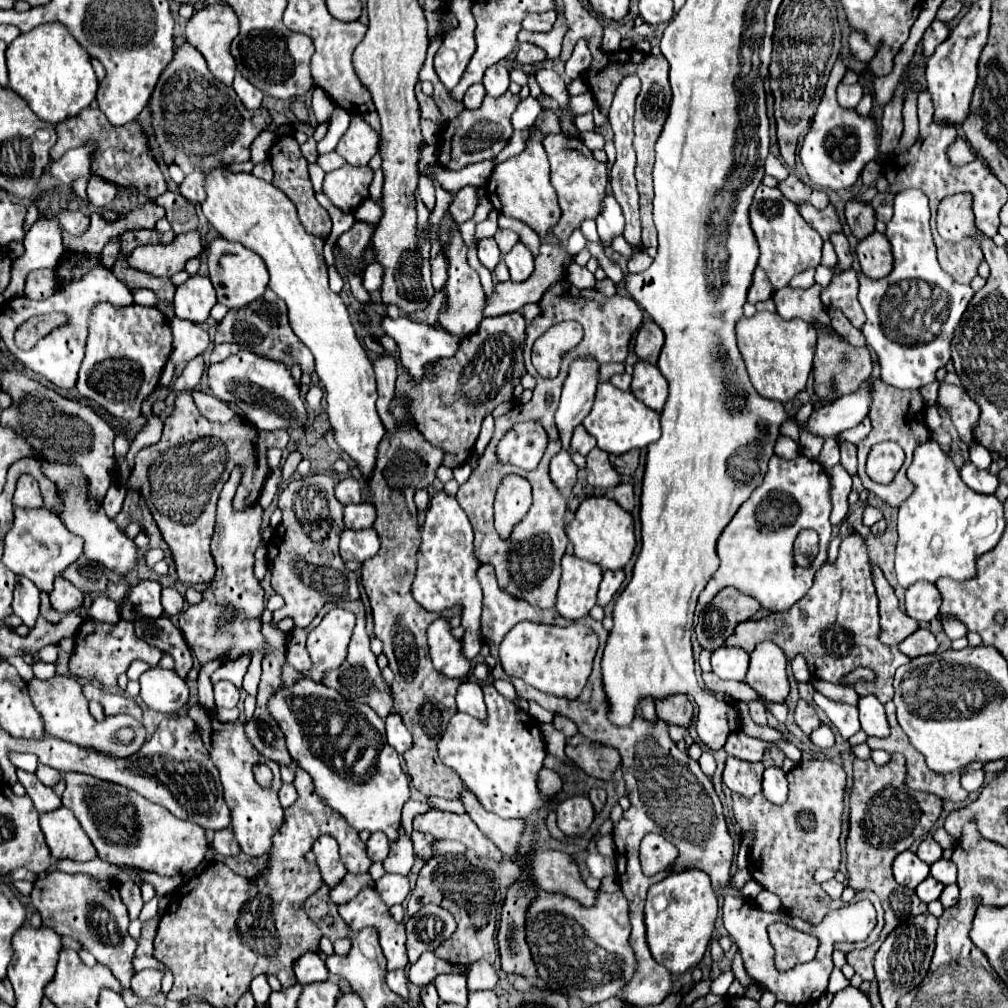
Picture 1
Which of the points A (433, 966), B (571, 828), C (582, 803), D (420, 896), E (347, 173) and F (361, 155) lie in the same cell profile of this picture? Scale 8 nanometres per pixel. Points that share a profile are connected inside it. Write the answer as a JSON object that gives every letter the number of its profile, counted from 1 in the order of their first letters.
{"A":1,"B":2,"C":2,"D":3,"E":4,"F":5}

